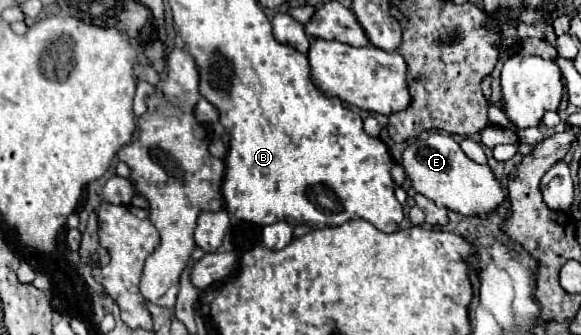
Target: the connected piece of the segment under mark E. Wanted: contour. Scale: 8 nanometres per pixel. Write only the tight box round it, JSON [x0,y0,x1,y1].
[401,131,505,215]

